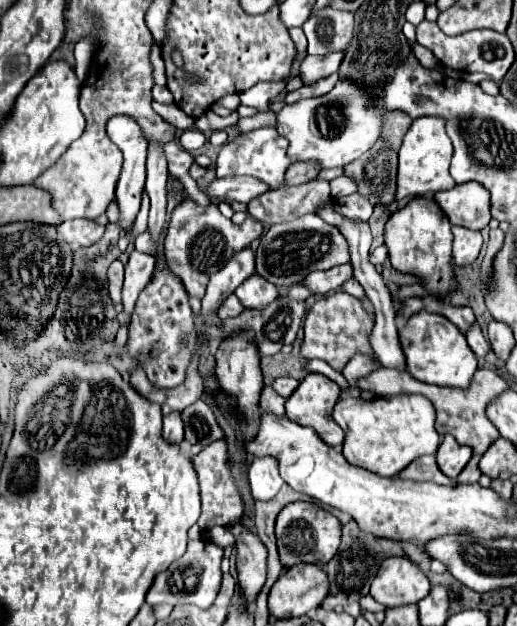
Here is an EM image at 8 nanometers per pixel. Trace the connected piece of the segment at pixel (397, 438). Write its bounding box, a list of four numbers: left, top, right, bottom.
[333,395,441,477]

